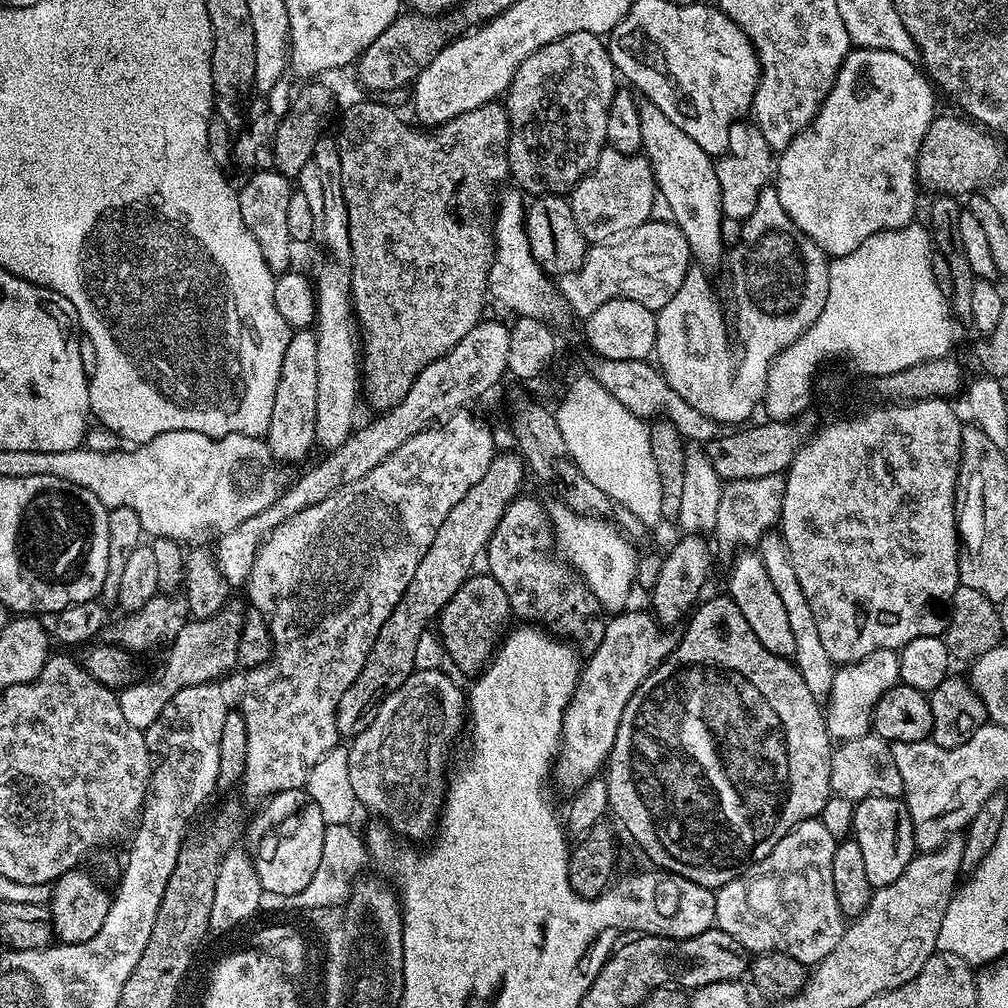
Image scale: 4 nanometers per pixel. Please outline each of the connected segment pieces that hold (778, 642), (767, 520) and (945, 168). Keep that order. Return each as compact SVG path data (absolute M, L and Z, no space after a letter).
M744 550L737 556L740 557L728 572L727 595L731 596L738 610L742 610L750 630L754 630L758 642L762 642L770 654L794 657L794 634L790 630L790 621L778 590L774 590L774 582L770 582L770 574L766 574L766 566L762 566L759 551Z
M775 475L729 480L724 484L722 502L718 502L718 518L714 529L716 544L722 551L728 552L731 548L740 550L745 546L759 545L764 533L773 531L779 525L784 481L783 475Z
M960 114L955 115L933 116L926 130L926 138L922 138L922 146L916 159L916 179L919 187L923 191L925 188L929 194L960 198L965 194L975 193L983 189L1002 168L1000 163L1004 156L1000 153L1001 141L971 119Z

